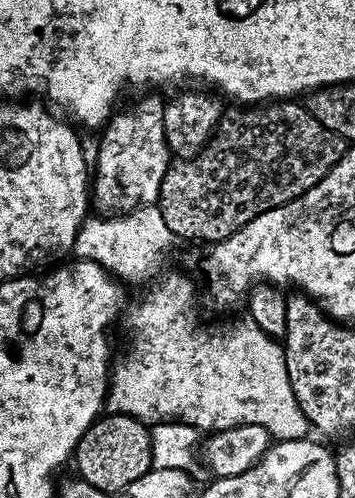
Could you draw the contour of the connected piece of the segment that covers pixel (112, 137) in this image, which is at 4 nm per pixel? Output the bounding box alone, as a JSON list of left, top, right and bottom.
[91,96,171,214]

